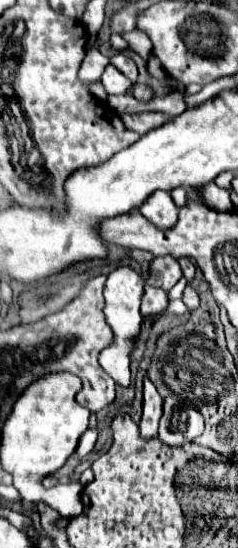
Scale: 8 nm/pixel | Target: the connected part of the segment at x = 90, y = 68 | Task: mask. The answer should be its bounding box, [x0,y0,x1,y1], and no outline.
[79,49,109,85]

